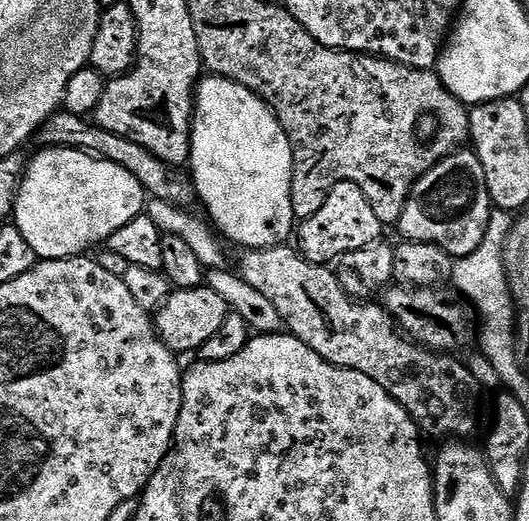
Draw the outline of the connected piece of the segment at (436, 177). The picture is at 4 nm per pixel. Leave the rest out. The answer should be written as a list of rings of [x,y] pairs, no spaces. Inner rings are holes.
[[[460,149],[437,161],[433,169],[415,182],[403,210],[403,219],[411,222],[407,227],[408,236],[438,243],[452,257],[460,257],[473,253],[485,241],[492,210],[489,185],[485,185],[485,168],[474,150]]]

